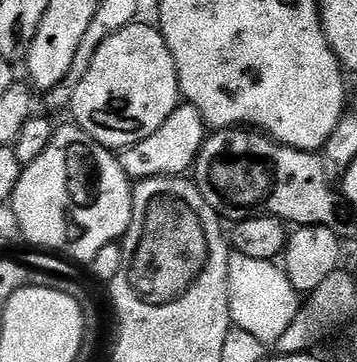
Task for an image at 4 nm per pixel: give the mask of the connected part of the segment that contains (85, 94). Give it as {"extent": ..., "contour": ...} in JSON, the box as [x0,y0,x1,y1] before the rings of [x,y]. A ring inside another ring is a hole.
{"extent":[69,21,180,147],"contour":[[[136,21],[113,33],[97,49],[89,73],[81,77],[81,85],[71,98],[69,114],[79,127],[102,147],[132,147],[145,137],[157,133],[161,125],[180,106],[179,78],[173,53],[158,26]]]}

